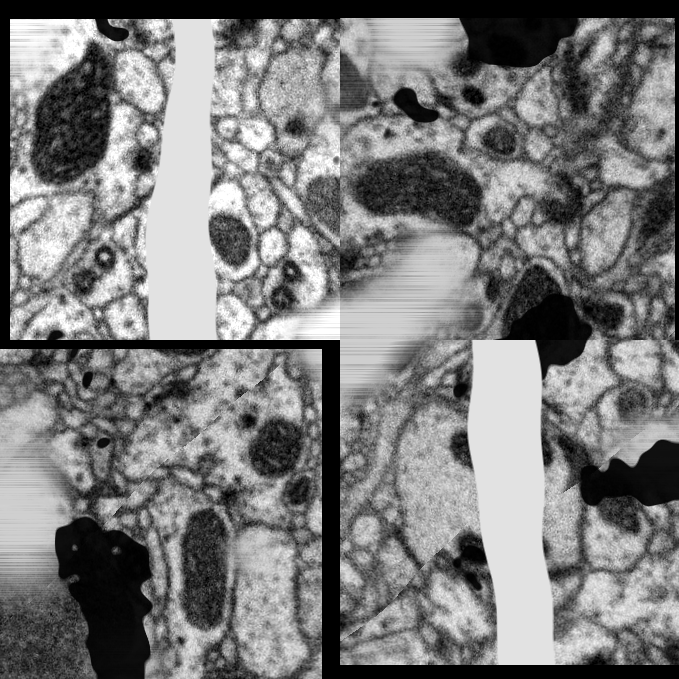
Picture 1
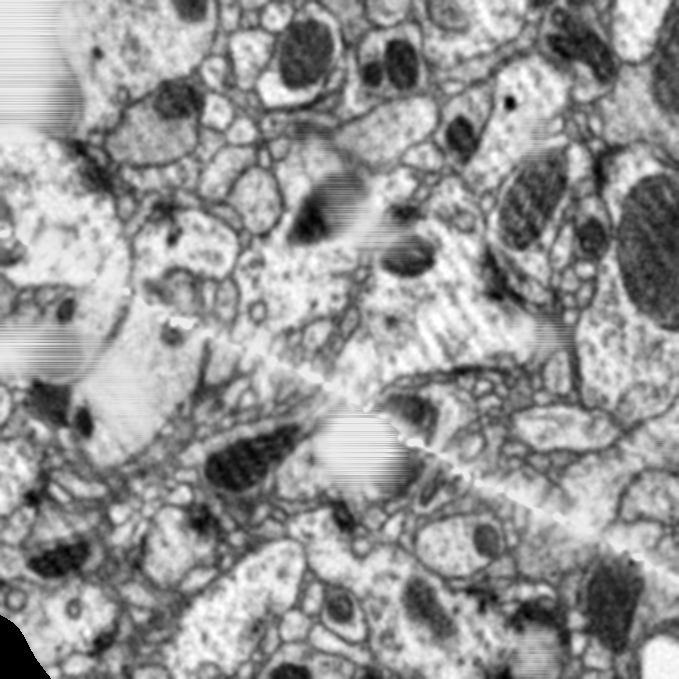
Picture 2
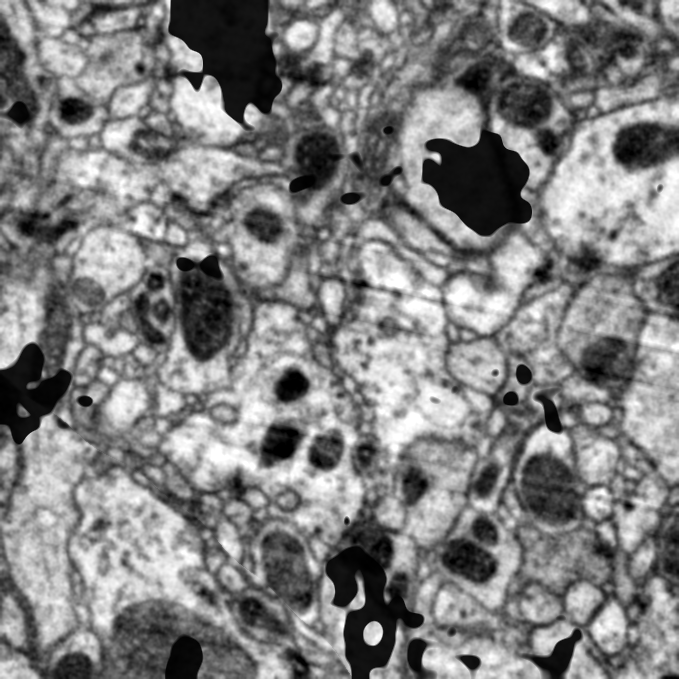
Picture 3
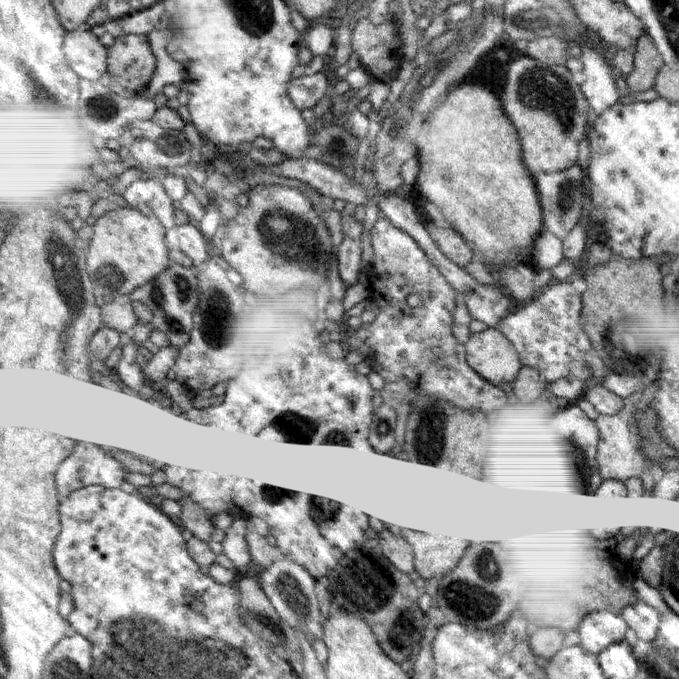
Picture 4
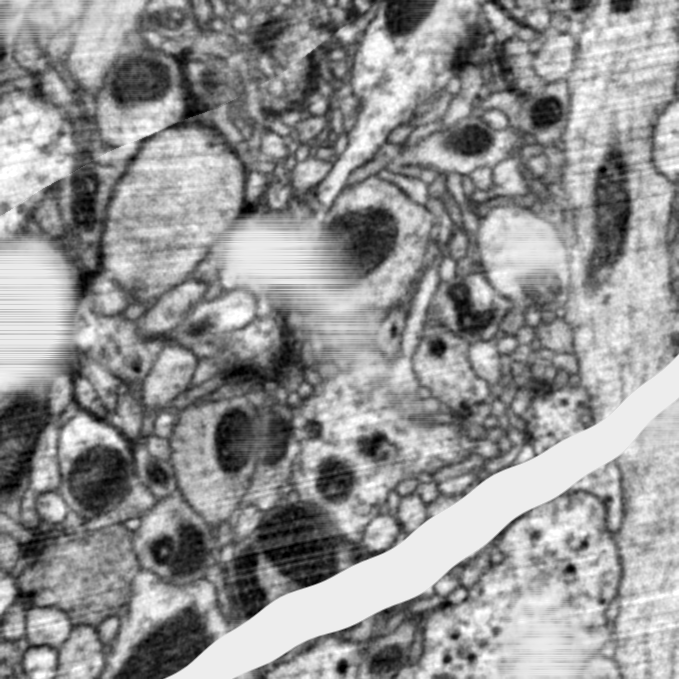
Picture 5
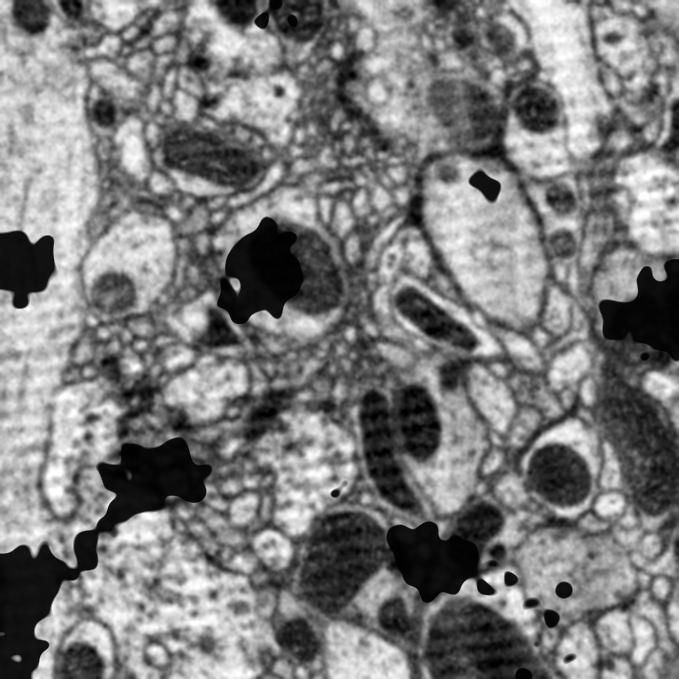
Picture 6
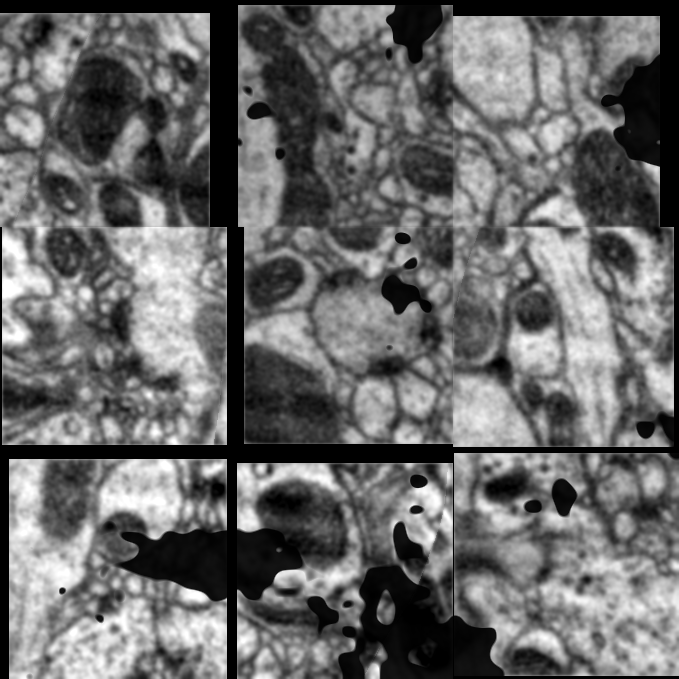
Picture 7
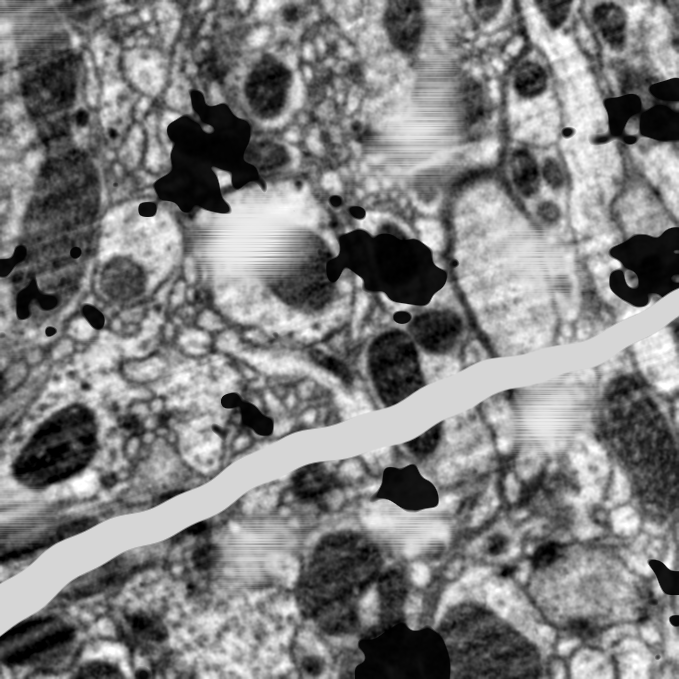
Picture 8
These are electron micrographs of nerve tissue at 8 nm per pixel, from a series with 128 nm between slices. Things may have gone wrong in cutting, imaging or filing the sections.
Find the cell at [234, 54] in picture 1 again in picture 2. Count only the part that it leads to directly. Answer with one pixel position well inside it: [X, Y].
[215, 182]

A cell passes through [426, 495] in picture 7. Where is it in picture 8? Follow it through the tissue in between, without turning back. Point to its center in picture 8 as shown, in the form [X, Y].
[432, 234]

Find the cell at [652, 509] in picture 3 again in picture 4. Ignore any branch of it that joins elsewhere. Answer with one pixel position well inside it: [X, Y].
[674, 482]

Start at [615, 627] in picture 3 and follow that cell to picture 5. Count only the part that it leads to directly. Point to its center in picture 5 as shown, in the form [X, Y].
[38, 663]

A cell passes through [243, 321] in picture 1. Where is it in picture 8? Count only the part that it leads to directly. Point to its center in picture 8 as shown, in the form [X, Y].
[635, 661]

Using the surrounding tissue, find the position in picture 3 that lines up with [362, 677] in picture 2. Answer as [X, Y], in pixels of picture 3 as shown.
[73, 111]

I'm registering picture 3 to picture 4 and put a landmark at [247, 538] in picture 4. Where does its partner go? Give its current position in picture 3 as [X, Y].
[236, 513]

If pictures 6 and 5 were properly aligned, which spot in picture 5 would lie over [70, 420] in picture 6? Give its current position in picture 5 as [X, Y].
[584, 414]

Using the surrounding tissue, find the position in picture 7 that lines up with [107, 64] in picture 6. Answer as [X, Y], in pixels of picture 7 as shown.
[340, 82]

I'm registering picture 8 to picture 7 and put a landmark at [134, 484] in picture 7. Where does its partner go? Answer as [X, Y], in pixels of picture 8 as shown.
[127, 234]

